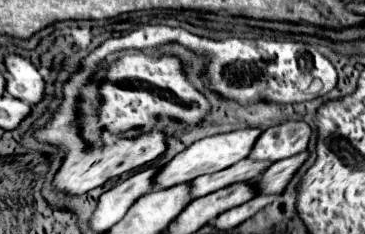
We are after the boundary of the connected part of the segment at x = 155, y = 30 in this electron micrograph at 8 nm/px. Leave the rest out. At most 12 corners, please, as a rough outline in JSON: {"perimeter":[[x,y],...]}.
{"perimeter":[[140,25],[106,39],[70,77],[120,49],[178,41],[208,57],[206,85],[240,103],[298,103],[336,85],[308,43],[208,39]]}

